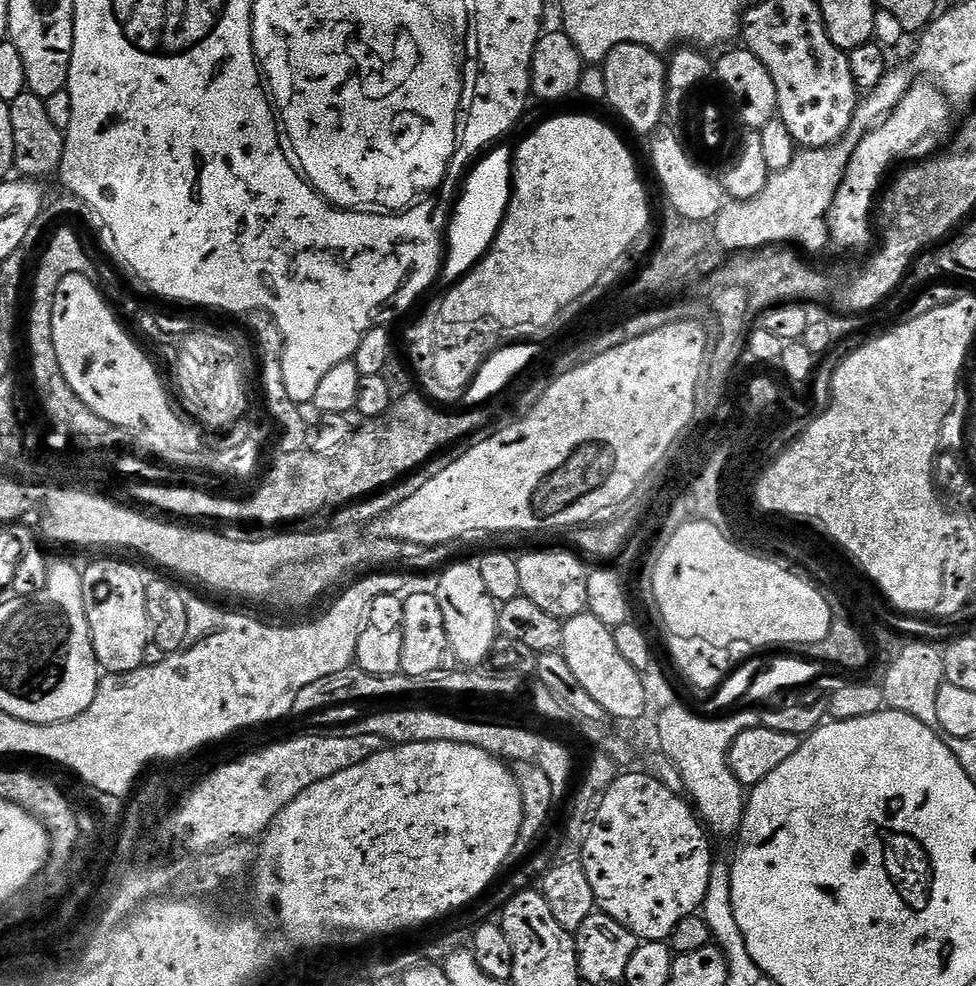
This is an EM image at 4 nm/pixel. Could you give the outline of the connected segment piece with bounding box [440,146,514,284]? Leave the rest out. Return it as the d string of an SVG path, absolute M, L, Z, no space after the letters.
M493 147L471 167L455 201L446 232L446 253L440 275L448 284L459 281L475 267L491 248L493 238L504 220L506 206L495 204L496 193L502 198L509 195L514 175L514 152L511 147L500 147Z

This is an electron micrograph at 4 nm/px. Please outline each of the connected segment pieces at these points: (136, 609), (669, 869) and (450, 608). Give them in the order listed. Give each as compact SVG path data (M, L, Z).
M100 560L82 572L82 594L86 622L90 626L90 642L101 669L105 673L129 672L145 665L144 655L150 642L146 594L143 576L132 564L120 560Z
M647 771L644 772L628 772L625 776L624 773L617 775L614 783L606 790L606 794L596 811L596 817L592 819L592 826L583 837L583 840L585 840L582 863L586 870L586 878L590 878L590 890L594 890L596 908L599 911L605 912L610 918L614 918L614 922L622 922L622 926L626 926L626 930L630 930L635 934L637 941L667 941L672 935L674 926L678 926L678 922L682 922L682 918L695 916L701 911L704 899L708 893L708 887L710 886L710 874L712 873L714 855L712 856L712 848L708 845L709 833L706 831L699 815L694 811L693 805L680 792L670 790L655 776Z
M475 563L450 565L444 573L439 573L435 594L438 606L442 606L446 638L450 638L450 650L456 655L457 665L483 665L483 660L485 663L491 657L498 635L498 605L486 594L479 567Z

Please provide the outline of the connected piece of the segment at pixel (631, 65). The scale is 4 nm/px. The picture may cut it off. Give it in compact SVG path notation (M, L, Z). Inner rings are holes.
M626 42L610 50L602 67L606 74L607 107L612 107L638 135L651 137L661 127L660 119L666 113L668 103L668 70L665 57L646 46Z

